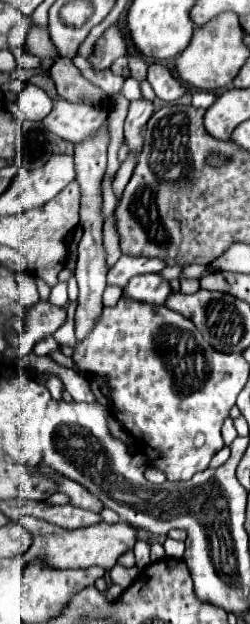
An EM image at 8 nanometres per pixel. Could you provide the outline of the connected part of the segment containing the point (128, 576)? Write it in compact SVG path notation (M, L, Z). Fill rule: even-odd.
M116 563L116 565L110 569L112 583L120 585L122 589L130 587L130 583L138 577L138 573L140 573L140 569L138 569L138 567L130 567L130 569L126 569L126 567L122 567L120 563Z

